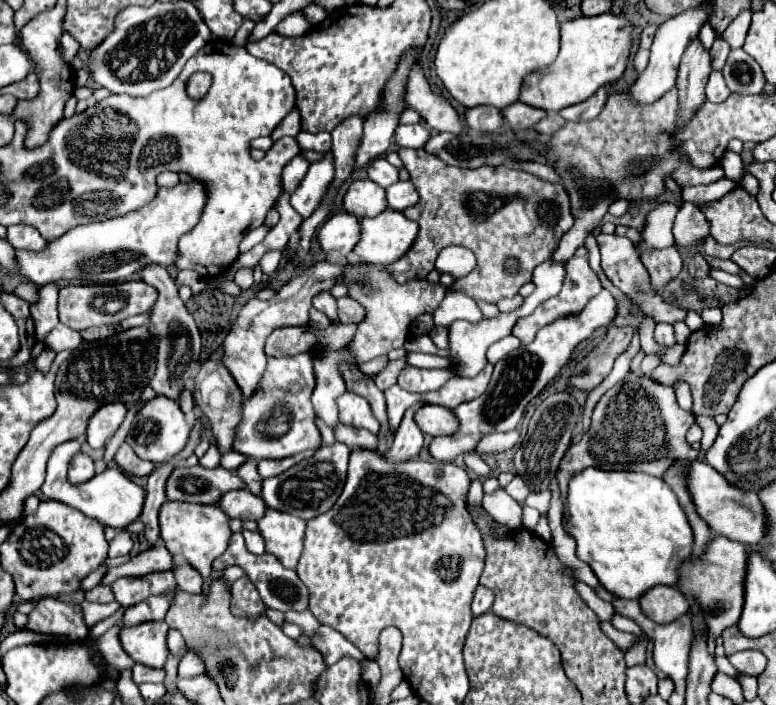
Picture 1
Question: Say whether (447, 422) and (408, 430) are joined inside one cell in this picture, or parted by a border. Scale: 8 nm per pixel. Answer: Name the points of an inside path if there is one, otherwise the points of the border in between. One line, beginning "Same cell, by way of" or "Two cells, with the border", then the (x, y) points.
Two cells, with the border (424, 434), (423, 430), (419, 427), (419, 425), (417, 425), (417, 422), (415, 421), (415, 415), (419, 412), (419, 409), (422, 409), (426, 404)

